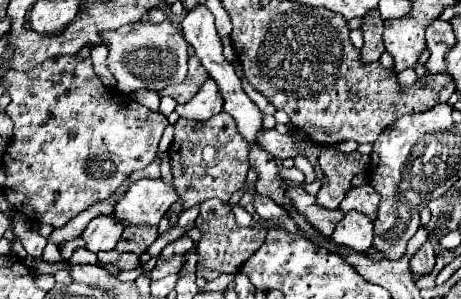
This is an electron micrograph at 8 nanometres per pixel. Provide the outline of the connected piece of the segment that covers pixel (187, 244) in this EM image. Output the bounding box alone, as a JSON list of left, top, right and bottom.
[160,235,194,259]

